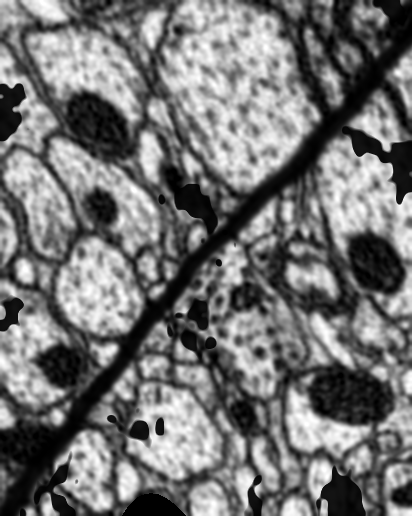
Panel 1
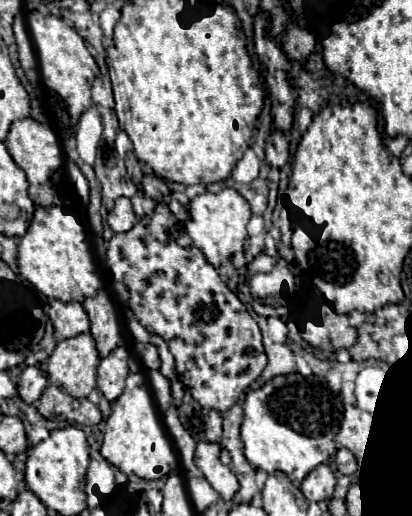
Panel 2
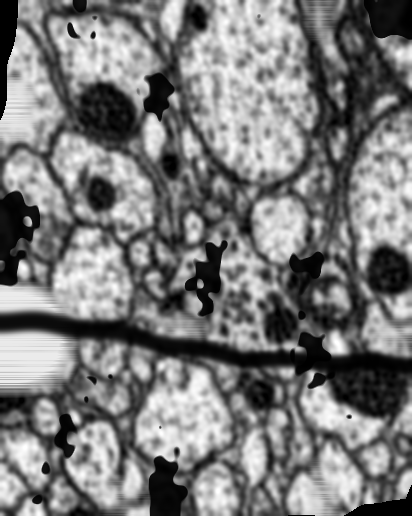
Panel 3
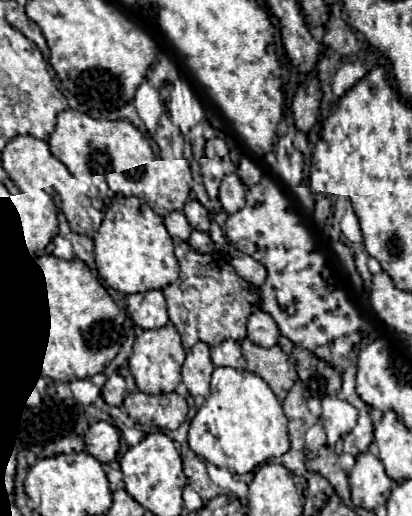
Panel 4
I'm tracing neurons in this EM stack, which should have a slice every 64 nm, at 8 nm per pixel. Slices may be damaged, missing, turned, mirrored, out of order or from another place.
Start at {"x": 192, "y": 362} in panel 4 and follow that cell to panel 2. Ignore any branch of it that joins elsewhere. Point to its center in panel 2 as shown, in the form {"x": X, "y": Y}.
{"x": 113, "y": 370}

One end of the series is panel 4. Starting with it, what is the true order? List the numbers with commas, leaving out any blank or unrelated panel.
4, 3, 1, 2

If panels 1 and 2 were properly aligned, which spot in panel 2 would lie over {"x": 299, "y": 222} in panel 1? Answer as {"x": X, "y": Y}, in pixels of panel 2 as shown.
{"x": 266, "y": 231}

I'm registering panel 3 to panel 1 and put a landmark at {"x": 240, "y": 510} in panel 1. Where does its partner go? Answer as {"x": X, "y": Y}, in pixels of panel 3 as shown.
{"x": 247, "y": 487}

